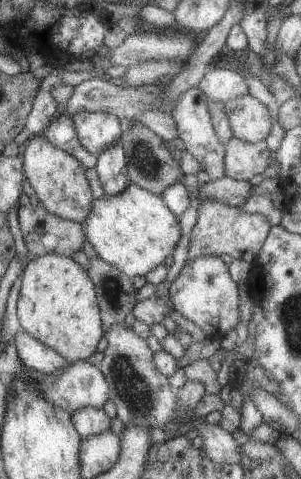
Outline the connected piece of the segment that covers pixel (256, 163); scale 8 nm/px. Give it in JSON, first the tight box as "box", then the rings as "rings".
{"box":[225,137,273,180],"rings":[[[233,137],[225,147],[226,176],[237,180],[251,180],[260,176],[273,157],[266,140],[250,143]]]}

